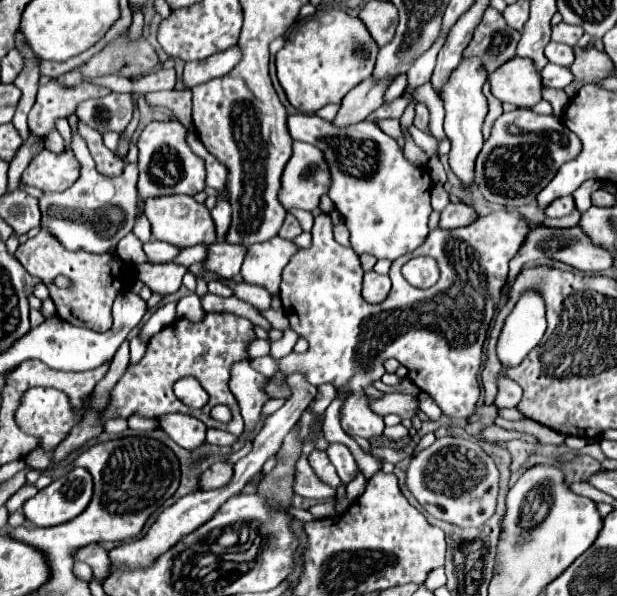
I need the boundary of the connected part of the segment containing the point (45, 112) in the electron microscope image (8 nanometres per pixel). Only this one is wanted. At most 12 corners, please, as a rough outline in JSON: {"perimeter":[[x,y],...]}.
{"perimeter":[[40,85],[28,115],[34,135],[44,139],[58,119],[68,119],[86,99],[112,93],[108,87]]}

